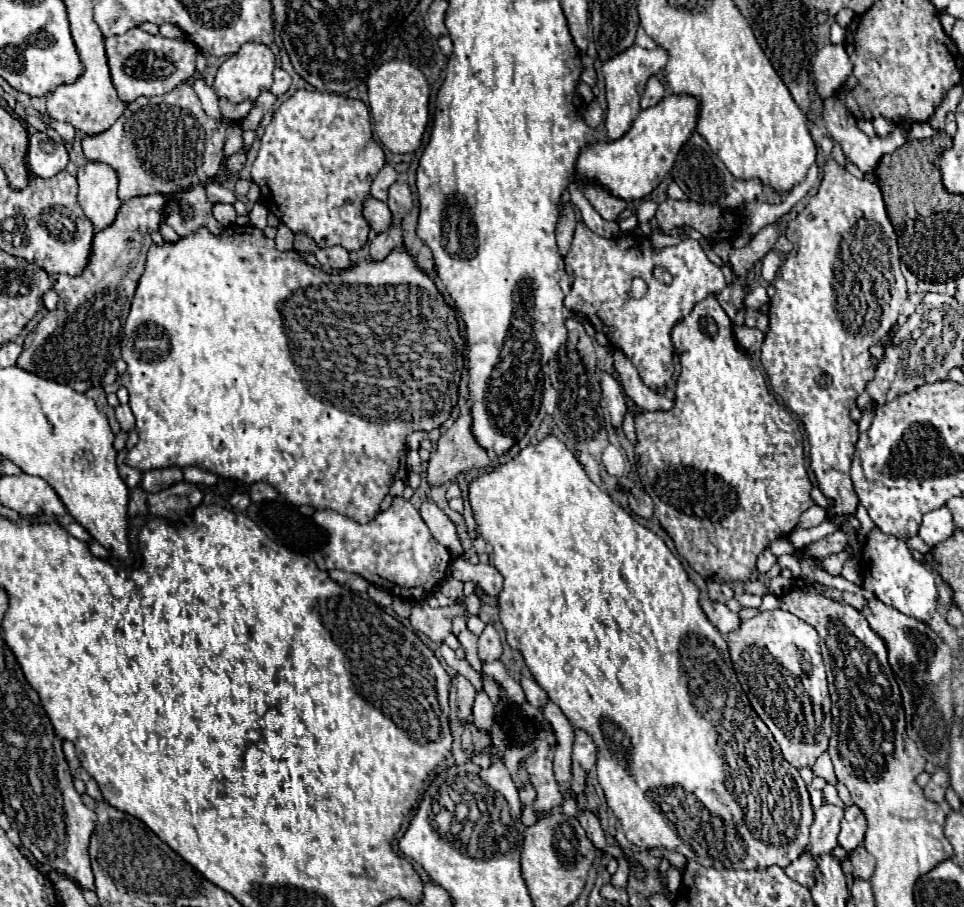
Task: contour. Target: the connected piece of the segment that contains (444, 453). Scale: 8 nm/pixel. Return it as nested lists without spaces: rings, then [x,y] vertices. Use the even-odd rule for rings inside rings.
[[[468,408],[458,416],[454,426],[440,436],[438,450],[428,462],[428,482],[430,486],[446,484],[464,470],[484,468],[488,464],[490,460],[486,450],[472,434],[472,416]]]

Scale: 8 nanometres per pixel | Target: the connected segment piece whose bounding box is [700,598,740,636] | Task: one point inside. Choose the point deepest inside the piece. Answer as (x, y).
(726, 621)

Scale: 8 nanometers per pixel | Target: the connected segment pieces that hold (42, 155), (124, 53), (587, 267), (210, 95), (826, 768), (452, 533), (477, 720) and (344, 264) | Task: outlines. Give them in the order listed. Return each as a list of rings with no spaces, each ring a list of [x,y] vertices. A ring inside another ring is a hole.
[[[44,132],[30,136],[28,144],[28,166],[40,178],[52,178],[62,172],[68,164],[68,152],[64,142],[48,138]]]
[[[132,28],[126,34],[106,38],[104,48],[106,48],[106,58],[108,58],[108,66],[110,66],[112,84],[116,86],[118,98],[124,100],[124,102],[132,102],[138,96],[156,96],[156,94],[170,92],[176,84],[188,80],[196,70],[196,64],[194,64],[196,46],[192,42],[188,42],[188,40],[170,40],[170,38],[162,38],[162,36],[150,36],[148,32],[144,32],[140,28]]]
[[[584,224],[576,226],[572,248],[566,256],[566,270],[574,276],[574,282],[572,282],[570,294],[564,298],[564,306],[574,314],[582,314],[584,318],[590,320],[590,324],[596,330],[604,332],[608,336],[610,344],[626,354],[626,358],[638,370],[640,380],[652,390],[662,388],[672,378],[672,372],[674,372],[674,364],[672,364],[674,346],[672,346],[672,340],[670,340],[672,326],[680,318],[684,318],[694,308],[696,302],[704,300],[708,294],[718,294],[726,286],[722,270],[706,258],[700,244],[692,238],[682,240],[678,246],[662,248],[662,252],[656,254],[656,252],[652,252],[648,238],[638,238],[634,234],[616,236],[616,240],[614,238],[602,238],[602,236],[594,234],[592,230],[588,230]],[[656,266],[660,266],[660,268],[664,268],[672,274],[672,284],[670,286],[662,284],[654,278],[654,268]],[[634,276],[642,278],[648,284],[648,292],[640,300],[630,298],[630,284],[632,284]]]
[[[196,78],[196,80],[194,80],[194,84],[192,84],[192,88],[194,88],[194,92],[198,94],[198,98],[200,98],[200,102],[202,102],[202,106],[204,106],[204,110],[206,110],[206,114],[208,114],[208,116],[212,116],[212,118],[216,118],[216,120],[220,120],[218,96],[216,96],[214,88],[212,88],[212,86],[208,86],[202,78]]]
[[[824,752],[818,760],[816,760],[816,764],[812,766],[812,772],[814,772],[814,776],[820,776],[820,778],[824,778],[828,784],[832,784],[832,786],[836,786],[838,784],[838,780],[836,780],[836,774],[834,774],[834,766],[832,766],[832,762],[830,762],[830,756]]]
[[[424,502],[420,506],[420,516],[422,520],[426,522],[426,526],[430,528],[432,536],[444,544],[454,556],[462,554],[462,546],[460,546],[460,540],[456,536],[456,528],[454,528],[454,522],[434,504],[434,502]]]
[[[478,692],[472,706],[472,716],[476,728],[480,728],[482,732],[490,732],[490,728],[494,726],[494,704],[486,696],[486,692]]]
[[[342,246],[318,248],[316,258],[322,264],[322,268],[326,268],[326,270],[344,270],[344,268],[348,268],[352,264],[348,250],[344,250]]]

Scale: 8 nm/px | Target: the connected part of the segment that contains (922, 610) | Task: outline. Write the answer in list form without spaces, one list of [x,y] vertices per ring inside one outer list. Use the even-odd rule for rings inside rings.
[[[874,528],[862,548],[860,570],[864,570],[862,572],[864,590],[872,590],[880,602],[920,622],[930,622],[938,606],[938,590],[934,582],[934,572],[922,566],[918,560],[914,560],[908,546],[902,540],[884,536],[878,528]]]

